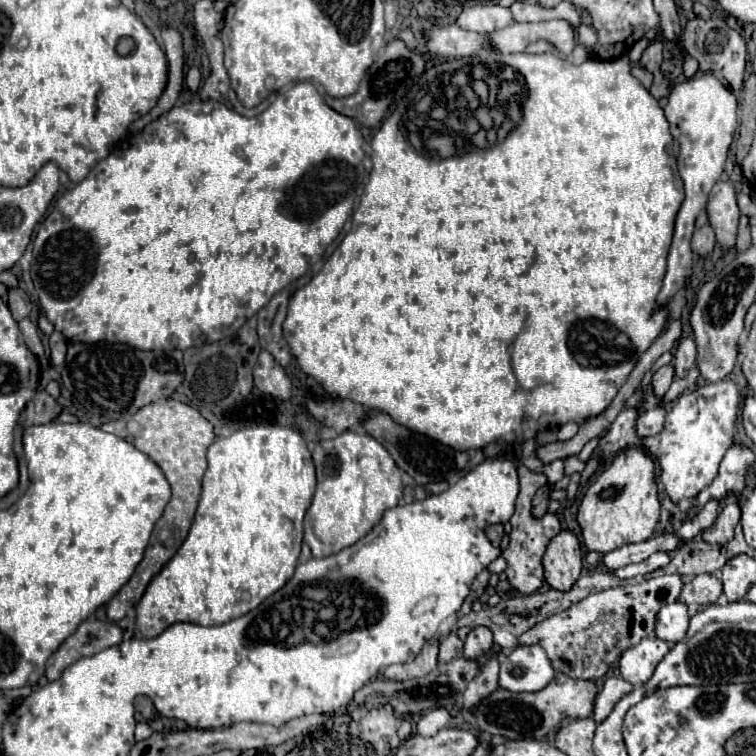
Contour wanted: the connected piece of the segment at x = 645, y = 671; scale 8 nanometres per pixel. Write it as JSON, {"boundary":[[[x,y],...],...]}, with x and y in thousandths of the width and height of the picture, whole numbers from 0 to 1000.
{"boundary":[[[848,845],[845,853],[832,856],[819,872],[821,896],[837,906],[851,906],[864,893],[869,877],[882,866],[885,853],[874,845]]]}

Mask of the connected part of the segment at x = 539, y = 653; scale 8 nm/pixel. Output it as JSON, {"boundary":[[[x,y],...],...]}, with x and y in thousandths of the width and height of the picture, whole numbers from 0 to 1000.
{"boundary":[[[684,856],[663,874],[660,909],[679,917],[716,914],[731,893],[734,888],[716,856]]]}

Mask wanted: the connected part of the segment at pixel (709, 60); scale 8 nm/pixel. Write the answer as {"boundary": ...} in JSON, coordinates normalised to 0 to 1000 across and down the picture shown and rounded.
{"boundary":[[[927,22],[914,25],[906,33],[901,60],[917,78],[922,78],[925,94],[943,94],[948,99],[956,99],[964,107],[964,112],[970,115],[970,120],[980,118],[983,99],[985,99],[985,78],[988,78],[985,52],[972,38],[967,38],[956,25],[935,25],[935,28]]]}

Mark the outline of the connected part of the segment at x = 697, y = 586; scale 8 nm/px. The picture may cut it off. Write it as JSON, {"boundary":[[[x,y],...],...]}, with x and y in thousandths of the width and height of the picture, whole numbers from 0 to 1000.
{"boundary":[[[919,761],[919,763],[909,766],[909,771],[898,787],[898,795],[906,800],[914,800],[914,798],[943,800],[954,790],[954,784],[956,784],[956,779],[954,779],[954,769],[948,763]]]}

